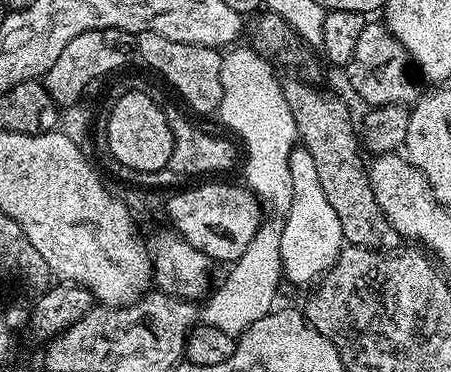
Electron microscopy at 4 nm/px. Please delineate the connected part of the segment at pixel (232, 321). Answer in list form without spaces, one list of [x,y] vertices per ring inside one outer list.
[[[261,222],[258,233],[254,233],[254,241],[246,245],[246,253],[227,268],[228,276],[199,304],[199,322],[214,325],[214,329],[222,329],[222,333],[230,333],[238,337],[258,317],[266,317],[277,306],[276,290],[282,284],[284,266],[280,250],[282,249],[282,226],[279,222]]]

